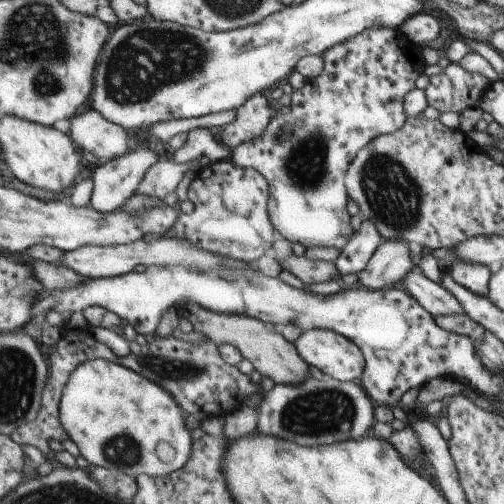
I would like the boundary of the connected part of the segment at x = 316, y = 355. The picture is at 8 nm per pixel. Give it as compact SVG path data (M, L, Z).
M308 329L301 331L293 344L302 360L305 360L318 375L332 377L342 382L358 382L364 374L365 358L360 348L342 334L328 329Z

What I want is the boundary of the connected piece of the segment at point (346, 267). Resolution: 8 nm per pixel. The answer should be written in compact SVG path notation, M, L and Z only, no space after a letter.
M362 217L360 228L350 238L350 242L340 249L340 256L333 260L334 264L340 268L338 272L347 276L363 271L382 240L385 241L382 234L378 234L376 224Z

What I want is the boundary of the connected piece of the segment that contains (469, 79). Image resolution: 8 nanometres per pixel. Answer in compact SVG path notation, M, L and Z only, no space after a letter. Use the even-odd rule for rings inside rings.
M450 63L423 91L427 103L440 113L456 112L460 115L466 108L481 108L479 102L491 84L482 74Z

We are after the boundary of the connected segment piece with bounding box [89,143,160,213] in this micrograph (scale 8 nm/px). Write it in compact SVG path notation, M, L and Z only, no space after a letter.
M140 143L135 149L130 149L128 154L122 154L118 158L108 160L90 173L93 180L92 198L90 198L89 207L102 213L117 211L128 198L138 190L144 174L152 164L156 164L160 155L149 148L144 143Z

